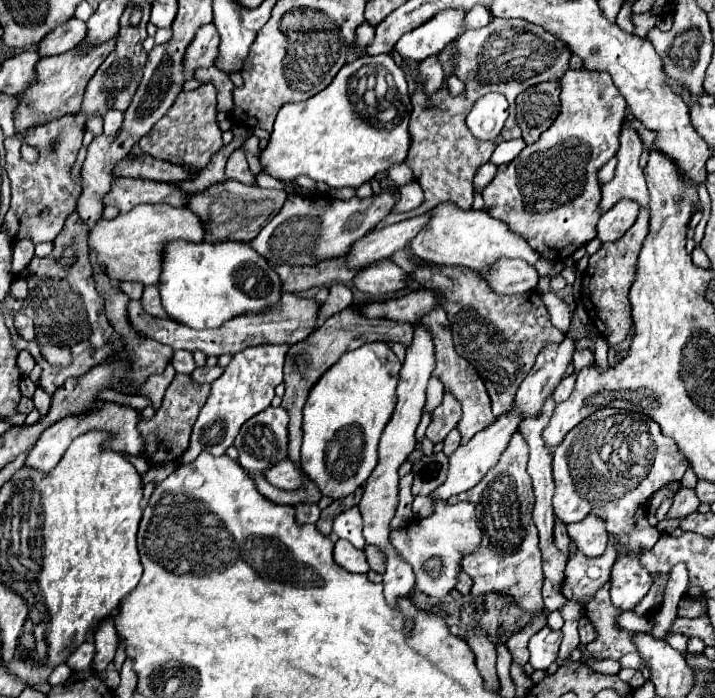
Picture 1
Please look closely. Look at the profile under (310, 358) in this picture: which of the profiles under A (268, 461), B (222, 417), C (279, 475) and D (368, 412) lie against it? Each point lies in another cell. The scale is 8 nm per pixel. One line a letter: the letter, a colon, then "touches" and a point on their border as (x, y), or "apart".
A: touches (286, 430)
B: touches (284, 363)
C: touches (293, 463)
D: touches (316, 383)

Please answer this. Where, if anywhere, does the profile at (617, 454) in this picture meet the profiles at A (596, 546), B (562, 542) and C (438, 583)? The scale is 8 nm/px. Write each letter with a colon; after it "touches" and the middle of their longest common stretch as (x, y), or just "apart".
A: touches (591, 515)
B: touches (561, 520)
C: apart

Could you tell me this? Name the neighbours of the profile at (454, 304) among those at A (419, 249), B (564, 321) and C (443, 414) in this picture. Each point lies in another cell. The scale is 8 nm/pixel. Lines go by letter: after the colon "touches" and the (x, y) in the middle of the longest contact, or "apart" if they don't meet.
A: touches (454, 266)
B: touches (549, 316)
C: apart

